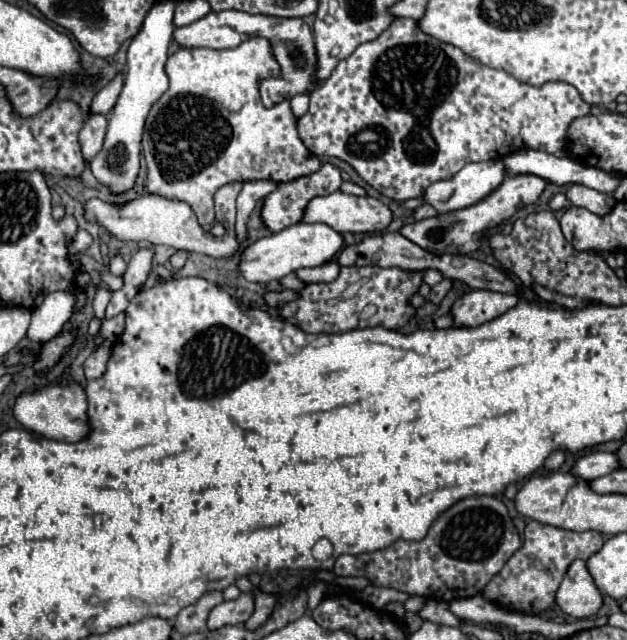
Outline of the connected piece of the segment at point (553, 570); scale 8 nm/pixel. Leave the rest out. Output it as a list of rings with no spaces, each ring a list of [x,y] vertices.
[[[528,522],[524,530],[522,548],[512,554],[512,558],[504,564],[500,574],[488,582],[484,588],[484,598],[498,604],[504,610],[522,612],[522,614],[542,614],[556,606],[556,590],[568,570],[568,566],[576,560],[588,560],[596,550],[604,546],[604,538],[600,532],[570,532],[554,526],[542,526],[538,522]]]

